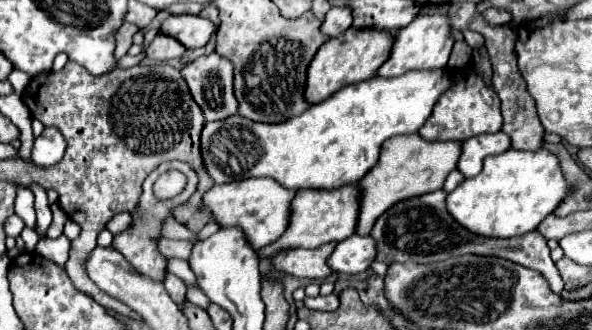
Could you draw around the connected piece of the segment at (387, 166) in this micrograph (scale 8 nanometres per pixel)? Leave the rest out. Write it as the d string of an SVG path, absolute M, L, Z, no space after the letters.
M419 134L395 136L387 140L381 148L375 168L371 168L367 176L363 176L363 180L359 182L359 222L355 232L359 236L367 236L377 218L397 202L439 190L445 182L445 176L455 170L457 158L459 142L427 142Z

